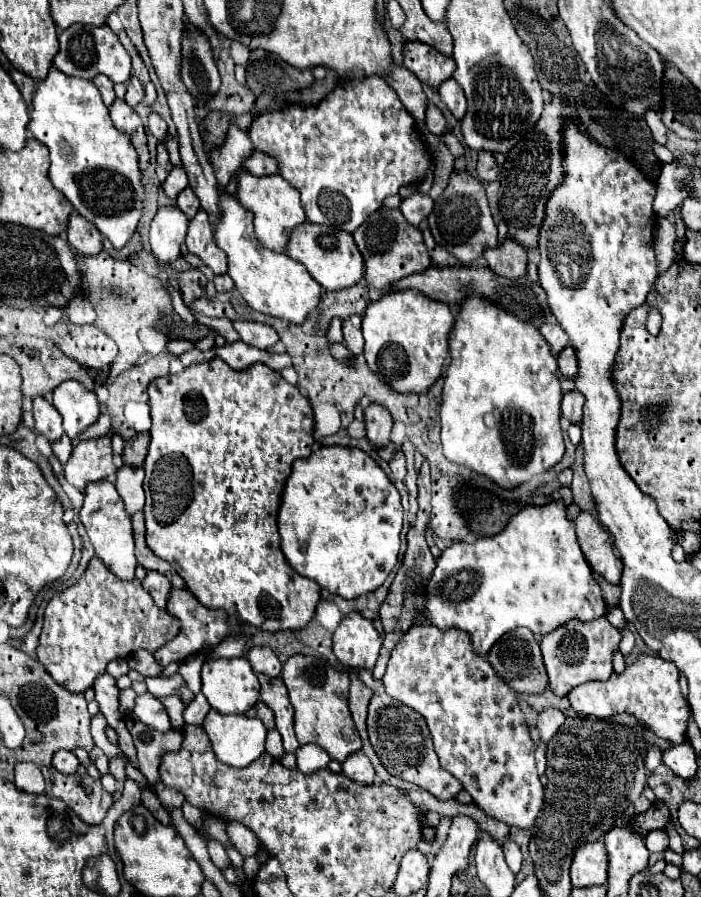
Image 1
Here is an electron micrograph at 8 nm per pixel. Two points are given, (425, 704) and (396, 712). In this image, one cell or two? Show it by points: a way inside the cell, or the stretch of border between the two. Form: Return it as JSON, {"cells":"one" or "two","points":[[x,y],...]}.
{"cells":"two","points":[[382,689],[394,700],[407,704],[410,708],[424,716],[442,768],[457,778]]}

